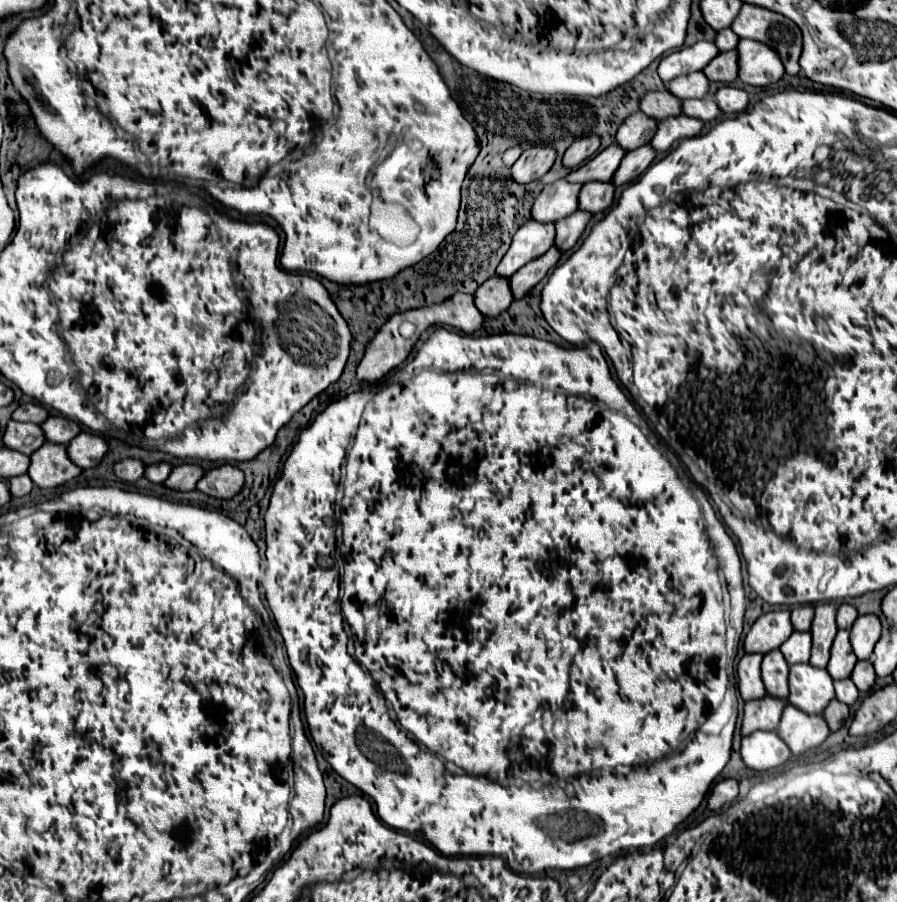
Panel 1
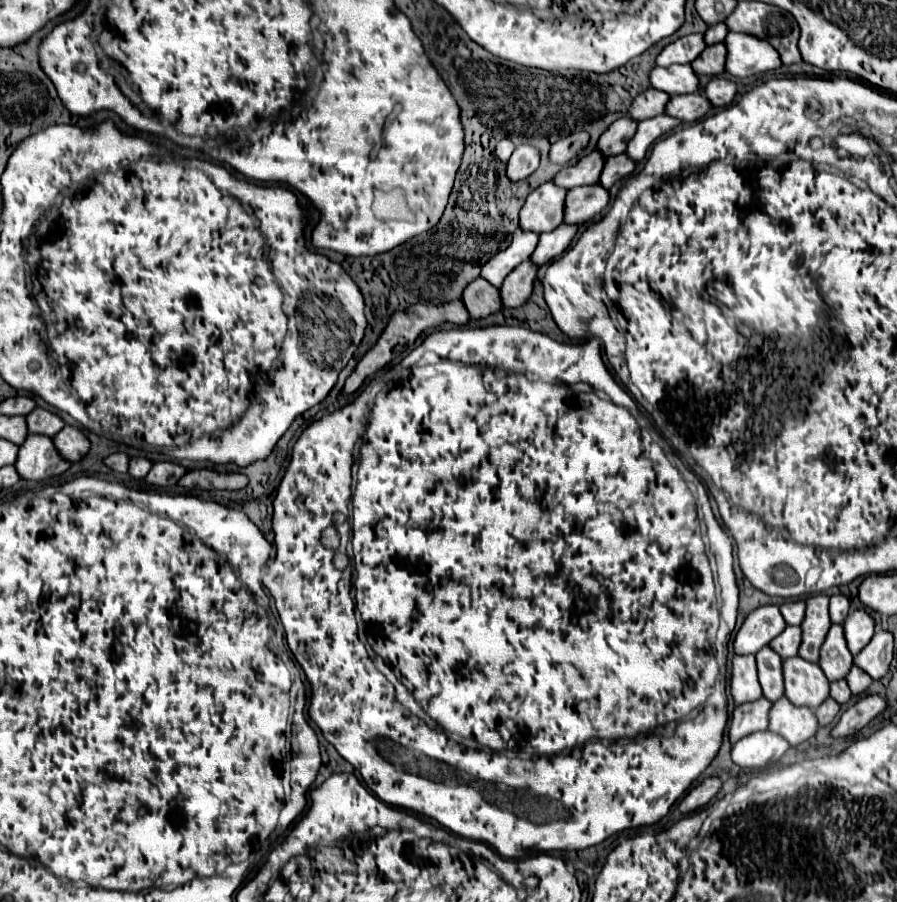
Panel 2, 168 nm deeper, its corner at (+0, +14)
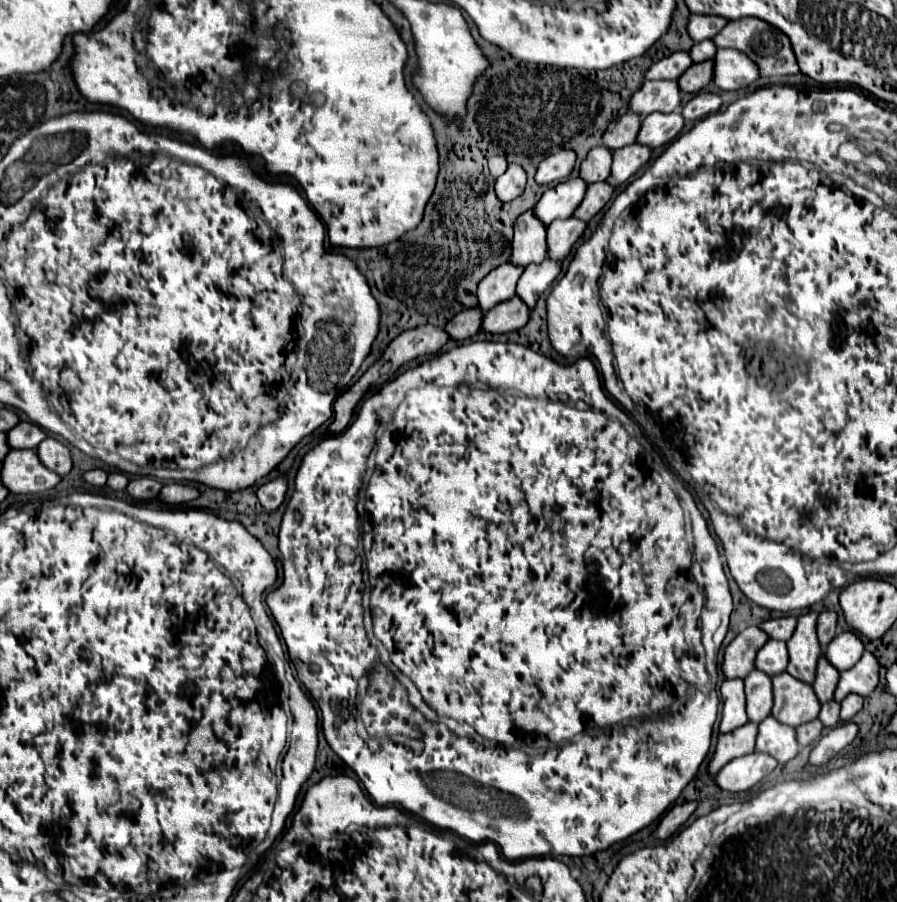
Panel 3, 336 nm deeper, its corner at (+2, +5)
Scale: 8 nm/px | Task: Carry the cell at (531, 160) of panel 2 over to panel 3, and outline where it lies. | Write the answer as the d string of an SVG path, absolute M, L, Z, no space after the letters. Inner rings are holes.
M510 163L506 173L496 179L496 195L500 201L516 199L524 191L524 187L526 187L526 171L516 163Z

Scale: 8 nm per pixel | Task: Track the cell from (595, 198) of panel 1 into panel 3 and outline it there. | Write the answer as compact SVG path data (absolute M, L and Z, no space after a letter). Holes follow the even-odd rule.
M574 215L552 221L548 225L548 255L556 261L562 261L570 253L572 245L582 237L586 227L588 223Z

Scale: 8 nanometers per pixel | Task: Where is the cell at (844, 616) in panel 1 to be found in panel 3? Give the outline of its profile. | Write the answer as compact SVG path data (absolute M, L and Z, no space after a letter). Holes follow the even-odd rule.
M822 611L820 613L820 617L818 617L818 639L820 639L822 649L834 639L836 623L838 623L836 611Z

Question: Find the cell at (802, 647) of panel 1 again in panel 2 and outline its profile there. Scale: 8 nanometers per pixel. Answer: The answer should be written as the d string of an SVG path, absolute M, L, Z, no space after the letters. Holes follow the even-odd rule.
M786 626L786 630L770 642L770 648L776 654L780 654L782 660L786 660L786 658L792 658L792 656L798 654L800 642L802 642L800 626Z

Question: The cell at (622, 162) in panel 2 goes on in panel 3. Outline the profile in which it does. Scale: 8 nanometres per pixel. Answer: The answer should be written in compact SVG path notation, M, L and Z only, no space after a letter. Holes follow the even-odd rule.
M600 181L600 183L592 183L586 191L584 203L580 203L580 207L574 211L576 217L590 221L598 211L602 211L602 207L606 207L606 203L612 199L614 187L608 181Z

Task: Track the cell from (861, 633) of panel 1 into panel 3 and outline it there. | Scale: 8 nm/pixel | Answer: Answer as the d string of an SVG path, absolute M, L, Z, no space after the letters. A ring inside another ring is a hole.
M844 631L832 639L832 643L826 647L826 657L832 661L832 665L840 667L840 671L846 671L858 663L858 659L864 653L862 639L854 631Z

